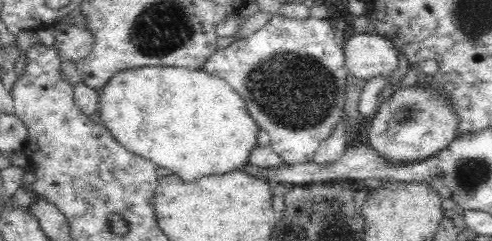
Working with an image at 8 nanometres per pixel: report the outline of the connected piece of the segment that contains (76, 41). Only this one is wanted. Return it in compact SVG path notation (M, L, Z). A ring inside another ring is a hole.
M56 22L52 27L56 37L54 47L61 60L68 60L77 64L82 58L90 54L94 37L86 28L77 28L74 25L60 22Z

